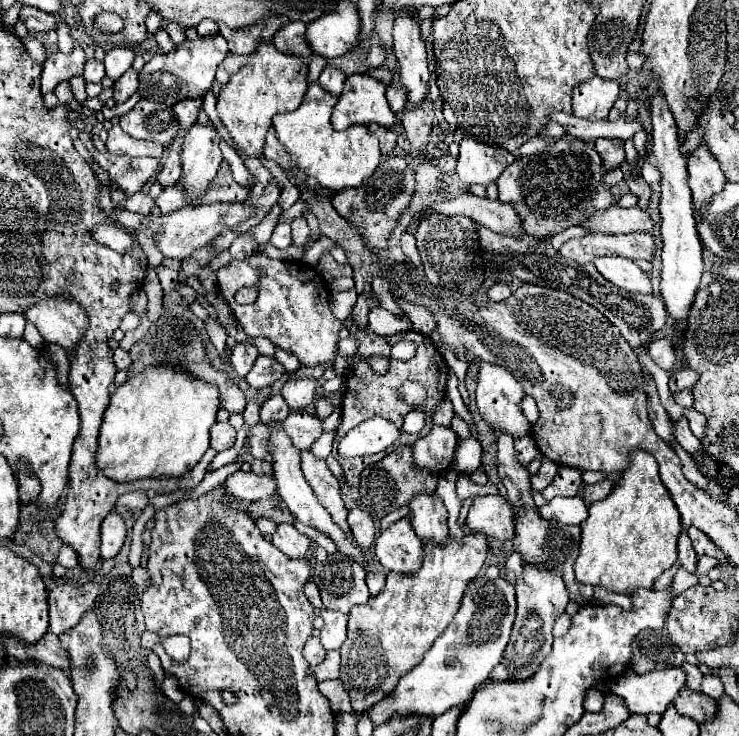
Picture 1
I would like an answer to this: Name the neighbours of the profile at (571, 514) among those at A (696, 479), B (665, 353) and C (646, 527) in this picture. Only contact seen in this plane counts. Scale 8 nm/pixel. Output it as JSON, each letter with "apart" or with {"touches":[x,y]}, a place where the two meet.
{"A":"apart","B":"apart","C":{"touches":[587,514]}}

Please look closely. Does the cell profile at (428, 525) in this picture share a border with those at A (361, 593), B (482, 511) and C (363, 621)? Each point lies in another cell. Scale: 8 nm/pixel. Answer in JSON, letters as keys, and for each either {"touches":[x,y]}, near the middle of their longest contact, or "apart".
{"A":"apart","B":"apart","C":{"touches":[436,544]}}

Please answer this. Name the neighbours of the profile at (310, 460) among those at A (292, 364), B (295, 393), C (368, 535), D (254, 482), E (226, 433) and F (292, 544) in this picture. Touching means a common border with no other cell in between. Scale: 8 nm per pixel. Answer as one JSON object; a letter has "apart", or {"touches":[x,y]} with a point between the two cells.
{"A":"apart","B":"apart","C":{"touches":[348,524]},"D":"apart","E":"apart","F":"apart"}

